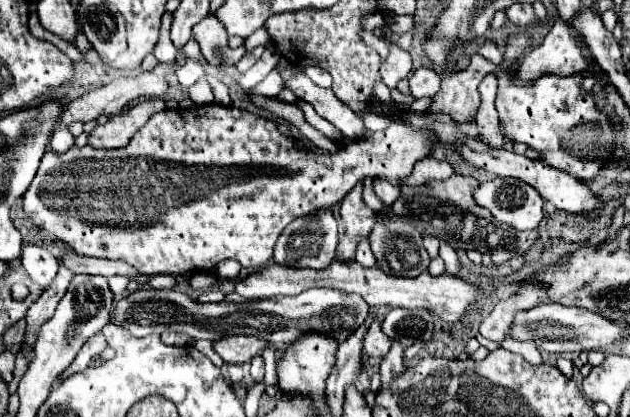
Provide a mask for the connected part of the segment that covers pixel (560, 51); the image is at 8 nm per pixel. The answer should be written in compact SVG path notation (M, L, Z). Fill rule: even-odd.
M557 18L545 40L523 56L517 64L515 76L523 82L533 82L539 76L573 76L577 72L587 72L587 56L579 50L579 38L571 38L571 28L567 22Z

